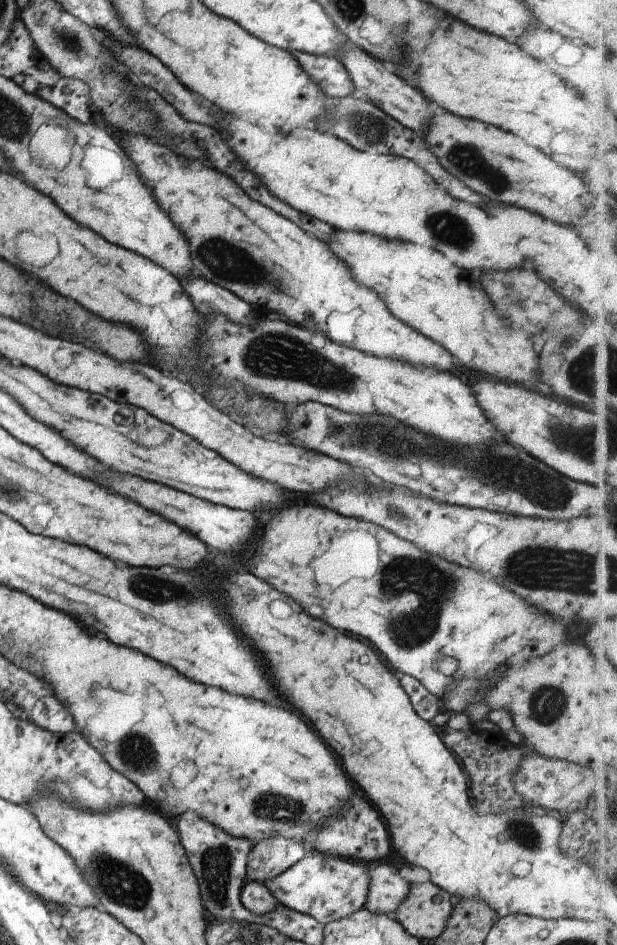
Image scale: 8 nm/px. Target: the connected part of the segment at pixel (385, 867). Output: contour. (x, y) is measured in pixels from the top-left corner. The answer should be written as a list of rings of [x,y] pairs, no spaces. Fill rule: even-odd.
[[[372,864],[369,872],[370,886],[365,909],[372,913],[393,915],[410,894],[412,884],[400,875],[400,870],[388,864]]]

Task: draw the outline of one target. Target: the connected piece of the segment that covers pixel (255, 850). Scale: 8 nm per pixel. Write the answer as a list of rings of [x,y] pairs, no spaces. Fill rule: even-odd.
[[[268,837],[253,846],[245,872],[249,880],[264,883],[283,874],[311,850],[312,844],[304,840]]]

